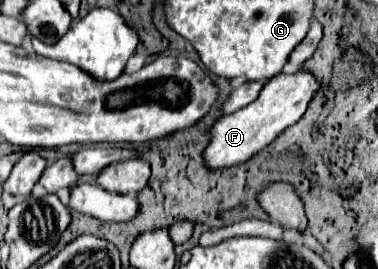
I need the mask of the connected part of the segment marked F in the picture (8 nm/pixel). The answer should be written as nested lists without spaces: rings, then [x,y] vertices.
[[[298,69],[296,73],[290,73],[290,75],[278,73],[276,77],[272,77],[260,91],[256,101],[238,109],[232,115],[222,117],[214,125],[212,141],[204,151],[206,165],[212,169],[224,169],[254,157],[260,149],[272,143],[284,129],[294,125],[304,115],[304,111],[308,109],[308,103],[318,93],[318,89],[320,89],[320,81],[308,69]]]

